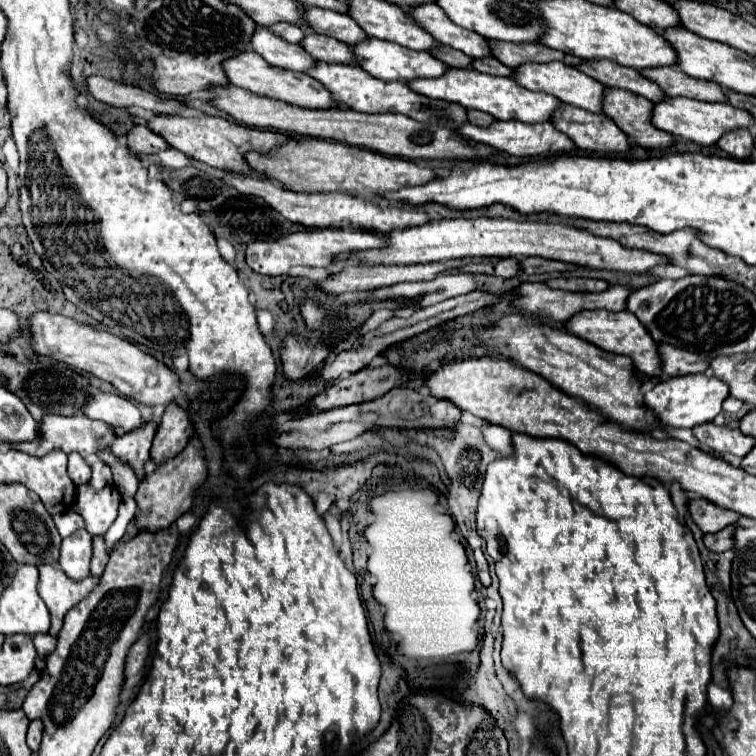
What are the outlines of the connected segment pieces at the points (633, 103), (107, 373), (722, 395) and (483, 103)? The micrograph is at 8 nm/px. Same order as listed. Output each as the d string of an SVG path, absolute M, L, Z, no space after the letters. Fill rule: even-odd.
M606 88L602 98L602 114L608 116L634 144L644 148L668 148L674 136L652 126L652 102L626 90Z
M36 312L30 318L30 336L32 336L32 348L38 356L50 356L58 362L68 364L70 368L90 372L96 378L114 384L120 394L140 404L154 406L154 404L168 404L174 400L180 402L180 406L184 406L188 402L188 398L178 388L180 378L166 364L154 360L152 356L144 354L138 346L106 330L78 324L76 320L60 314Z
M690 374L690 376L676 376L656 384L650 392L644 394L646 406L654 410L664 426L672 428L694 428L704 422L712 422L716 414L722 412L722 402L728 398L730 390L726 382L706 376L706 374Z
M448 68L440 78L416 78L416 82L408 82L408 88L414 90L416 94L422 94L422 96L428 96L434 100L456 102L466 108L488 112L496 120L520 120L520 122L528 122L528 124L550 120L552 112L562 106L562 102L558 98L552 98L550 94L526 90L526 88L518 86L512 78L482 74L472 68L470 70Z

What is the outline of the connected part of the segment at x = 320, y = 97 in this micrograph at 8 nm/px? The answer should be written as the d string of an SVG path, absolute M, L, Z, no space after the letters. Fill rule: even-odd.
M246 50L242 54L228 58L224 62L224 74L226 74L228 82L234 86L240 86L254 94L276 98L276 100L282 100L282 102L288 102L294 106L304 106L304 108L336 106L330 92L318 80L310 78L308 74L292 74L290 70L280 70L278 66L268 66L268 62L264 62L264 58L260 58L260 54L256 54L254 50Z

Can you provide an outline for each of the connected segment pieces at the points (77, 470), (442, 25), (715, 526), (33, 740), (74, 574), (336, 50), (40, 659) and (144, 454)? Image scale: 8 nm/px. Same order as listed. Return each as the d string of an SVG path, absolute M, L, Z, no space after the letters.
M70 454L68 458L68 474L72 478L72 482L76 486L84 484L90 480L90 466L84 458L80 458L80 454Z
M428 2L428 4L418 4L416 8L406 10L406 14L416 22L416 26L424 28L436 42L452 46L470 58L484 58L492 56L488 48L488 40L482 38L480 34L472 34L470 30L464 30L456 26L440 6Z
M704 498L698 500L690 500L688 502L692 520L700 526L700 530L706 532L720 532L722 528L734 524L740 520L740 516L728 508L720 508L712 502L706 502Z
M32 720L30 728L28 728L28 746L30 746L32 752L38 750L40 738L42 738L42 722L40 720Z
M76 530L72 536L62 540L60 548L60 568L72 580L82 580L90 576L92 560L92 536L86 530Z
M306 32L304 42L300 42L300 46L304 46L304 50L308 50L308 54L312 54L312 58L316 60L324 60L330 64L356 64L350 46L330 36Z
M36 634L34 636L34 646L36 646L36 652L38 652L38 656L36 656L36 670L38 672L42 672L44 670L44 660L46 660L46 656L56 648L56 638L52 638L50 634Z
M150 420L150 422L144 422L144 426L138 426L136 430L118 436L116 442L112 442L112 452L122 460L126 460L132 470L142 472L144 462L150 456L150 446L152 446L156 428L158 428L158 420Z

